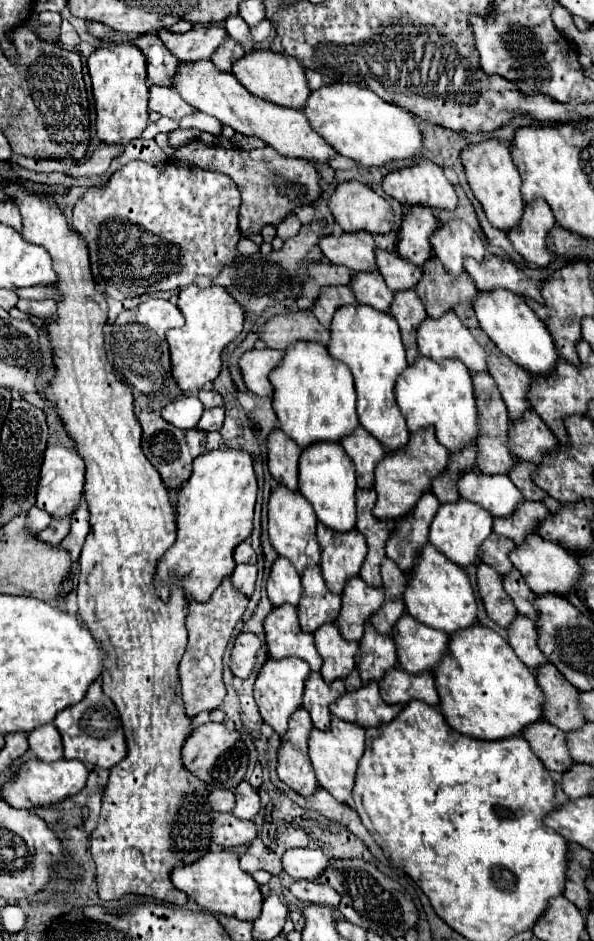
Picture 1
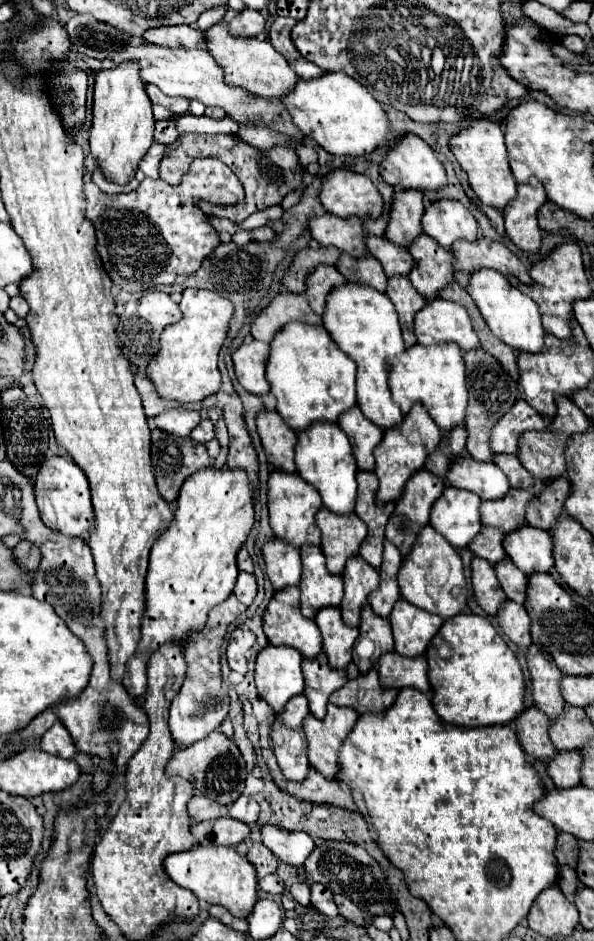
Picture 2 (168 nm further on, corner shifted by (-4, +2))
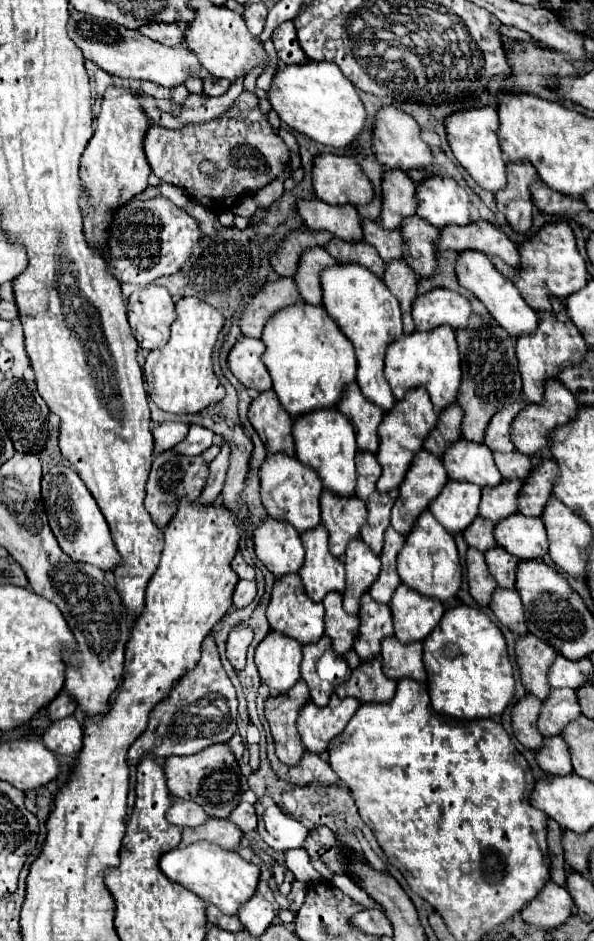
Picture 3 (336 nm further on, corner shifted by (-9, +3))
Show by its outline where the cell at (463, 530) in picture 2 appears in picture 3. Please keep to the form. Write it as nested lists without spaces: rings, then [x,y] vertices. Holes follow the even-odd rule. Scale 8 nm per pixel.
[[[448,481],[430,503],[430,513],[452,535],[462,533],[478,517],[480,487],[472,483]]]

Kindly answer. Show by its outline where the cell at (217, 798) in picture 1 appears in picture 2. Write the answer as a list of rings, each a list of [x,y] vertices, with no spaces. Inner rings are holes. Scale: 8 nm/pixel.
[[[193,796],[187,804],[187,812],[189,812],[189,818],[193,822],[203,822],[203,820],[215,820],[219,816],[225,816],[225,806],[215,806],[215,802],[211,802],[209,798],[203,798],[203,796]]]

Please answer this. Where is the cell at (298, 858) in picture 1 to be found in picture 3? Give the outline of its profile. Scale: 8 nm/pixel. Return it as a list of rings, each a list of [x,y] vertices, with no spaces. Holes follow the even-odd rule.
[[[264,797],[254,803],[256,813],[258,813],[258,835],[274,849],[274,851],[290,851],[290,849],[300,849],[304,847],[304,841],[308,837],[308,829],[282,813],[278,805]]]

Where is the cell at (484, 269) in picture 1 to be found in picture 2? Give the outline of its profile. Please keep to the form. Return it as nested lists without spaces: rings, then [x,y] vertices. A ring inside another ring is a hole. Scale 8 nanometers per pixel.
[[[479,238],[477,242],[459,240],[451,246],[455,268],[457,270],[477,270],[477,268],[493,268],[501,274],[511,274],[523,284],[533,284],[529,278],[527,268],[521,264],[521,260],[501,242]]]

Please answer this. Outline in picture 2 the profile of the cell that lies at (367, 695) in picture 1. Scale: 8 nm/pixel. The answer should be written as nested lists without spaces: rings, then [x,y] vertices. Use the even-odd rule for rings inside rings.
[[[371,668],[367,674],[359,674],[355,680],[349,680],[343,688],[331,694],[331,702],[337,706],[351,706],[357,714],[365,712],[383,712],[397,698],[397,690],[385,690],[379,684],[379,674]]]

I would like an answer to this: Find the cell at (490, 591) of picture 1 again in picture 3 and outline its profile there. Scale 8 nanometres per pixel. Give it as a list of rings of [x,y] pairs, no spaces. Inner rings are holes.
[[[470,547],[466,553],[466,569],[468,569],[470,595],[480,607],[488,607],[498,585],[484,561],[484,553]]]

